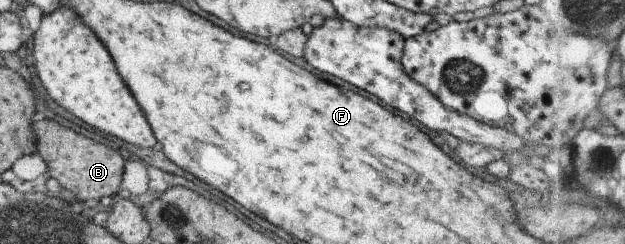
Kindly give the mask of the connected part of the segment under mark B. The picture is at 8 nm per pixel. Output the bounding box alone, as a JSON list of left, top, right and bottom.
[34,119,125,205]

